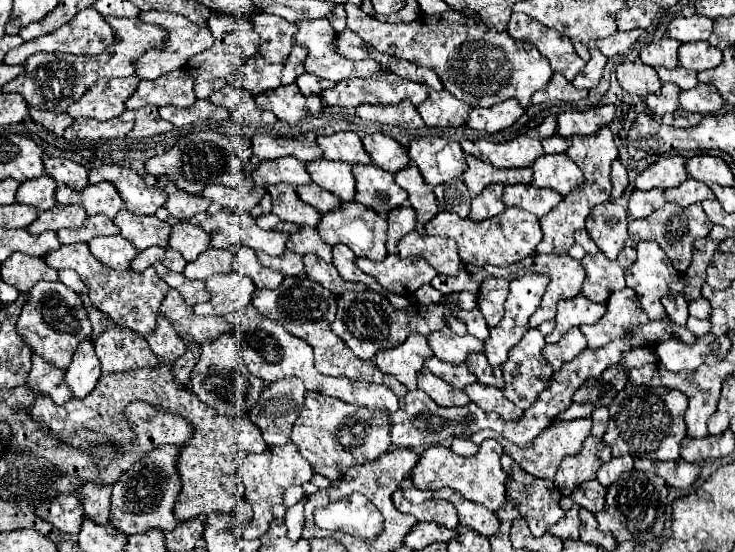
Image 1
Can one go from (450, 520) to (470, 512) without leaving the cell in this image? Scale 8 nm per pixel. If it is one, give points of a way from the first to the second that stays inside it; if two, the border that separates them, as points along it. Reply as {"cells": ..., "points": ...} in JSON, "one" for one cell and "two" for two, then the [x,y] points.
{"cells":"two","points":[[402,490],[403,496],[413,504],[420,504],[428,499],[449,501],[456,508],[459,524]]}

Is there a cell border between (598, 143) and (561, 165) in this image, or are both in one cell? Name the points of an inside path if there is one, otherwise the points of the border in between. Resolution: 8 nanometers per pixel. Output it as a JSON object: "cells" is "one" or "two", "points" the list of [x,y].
{"cells":"two","points":[[563,196],[569,195],[572,191],[579,189],[583,183],[583,171],[566,154]]}

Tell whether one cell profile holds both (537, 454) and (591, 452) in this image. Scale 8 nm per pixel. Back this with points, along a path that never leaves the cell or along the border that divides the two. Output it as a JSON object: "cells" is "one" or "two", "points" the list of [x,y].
{"cells":"two","points":[[554,480],[562,459],[567,456],[578,455],[582,450],[584,441],[591,436]]}

